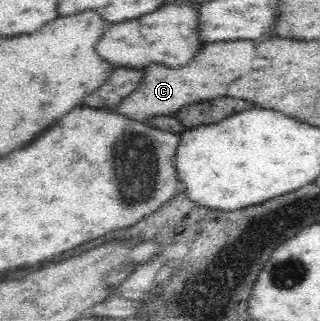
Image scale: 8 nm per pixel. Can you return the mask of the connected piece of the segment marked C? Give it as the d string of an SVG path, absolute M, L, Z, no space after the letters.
M249 40L227 41L227 44L205 44L199 54L183 68L165 68L165 66L149 66L143 72L143 82L135 92L131 92L121 104L117 104L117 112L133 118L137 122L146 122L151 116L173 116L185 104L211 100L227 94L227 86L249 70L261 70L267 66L267 60L259 58L255 52L255 44Z

